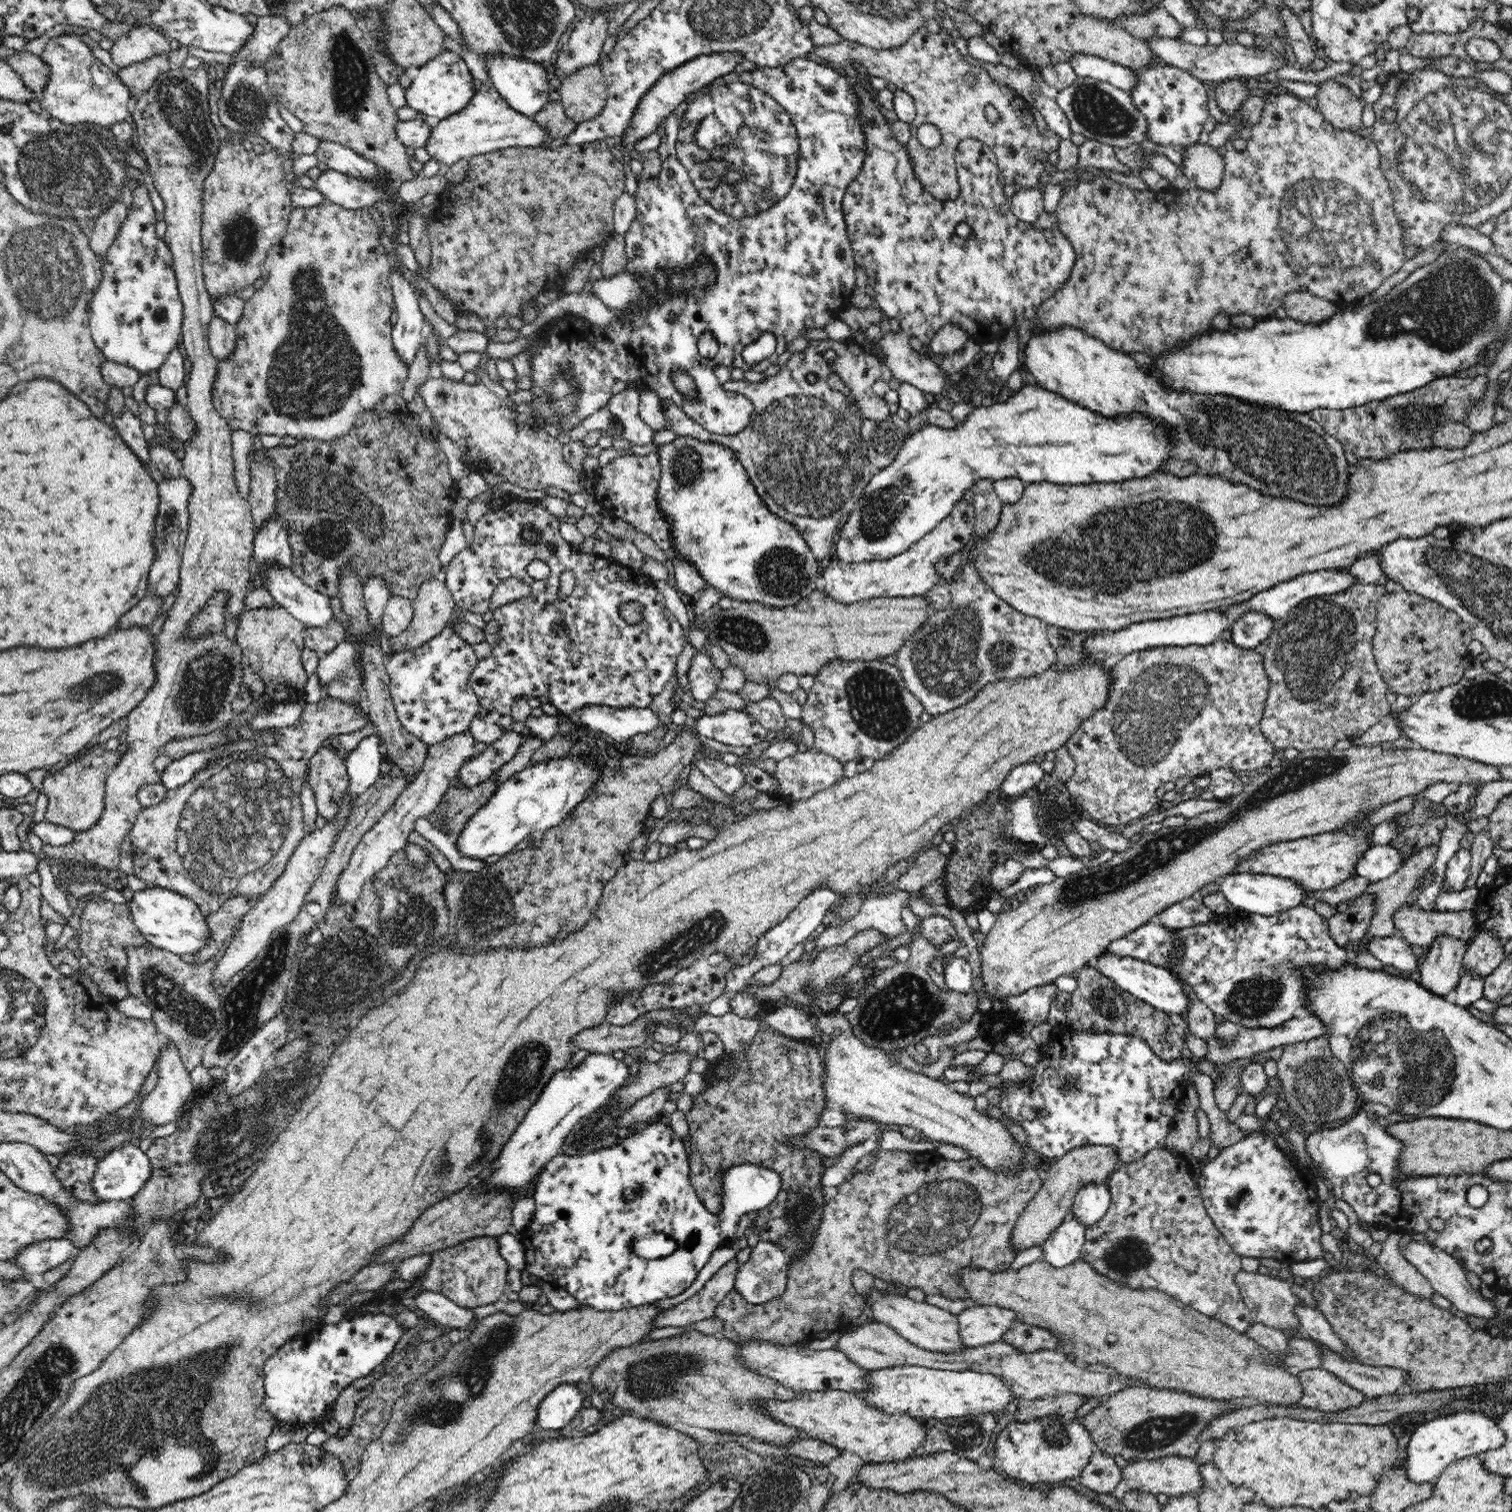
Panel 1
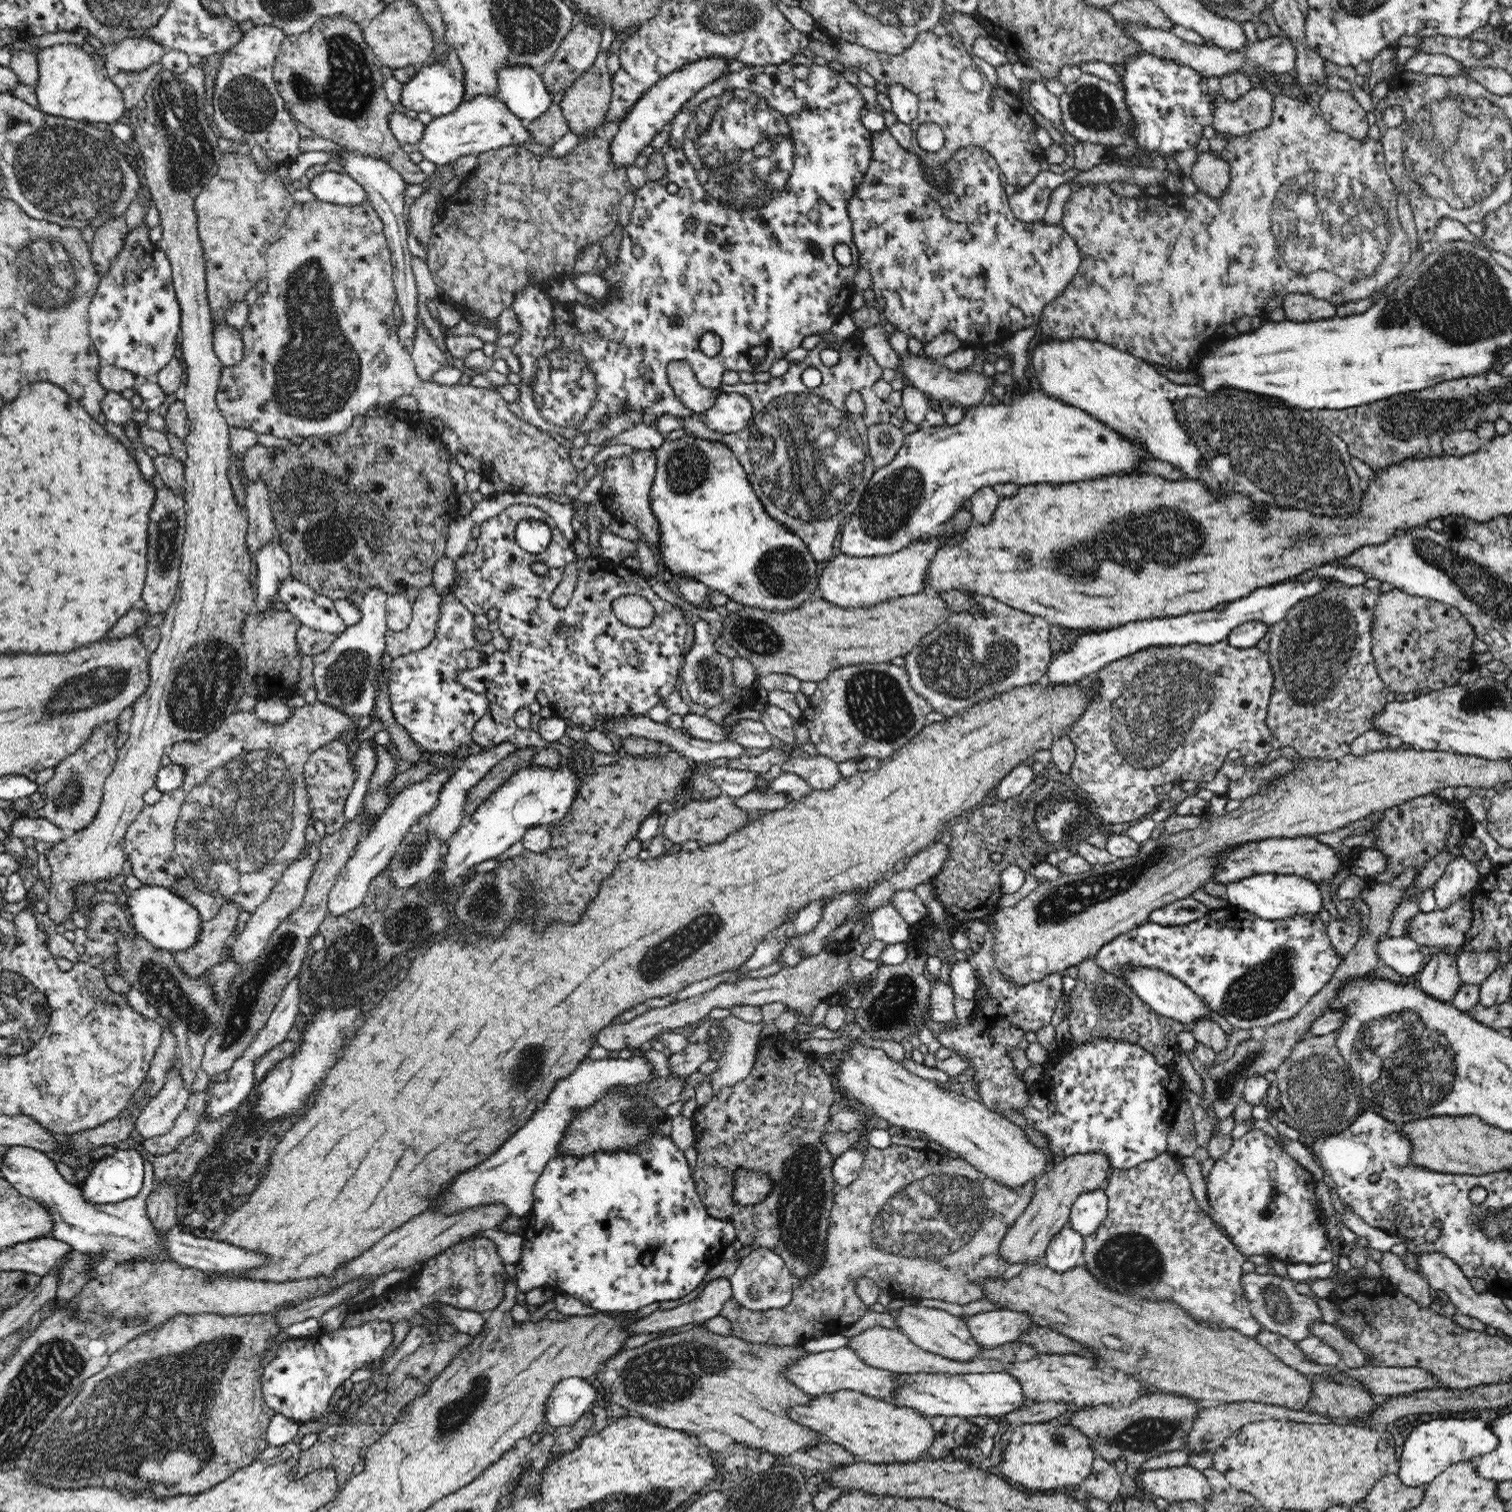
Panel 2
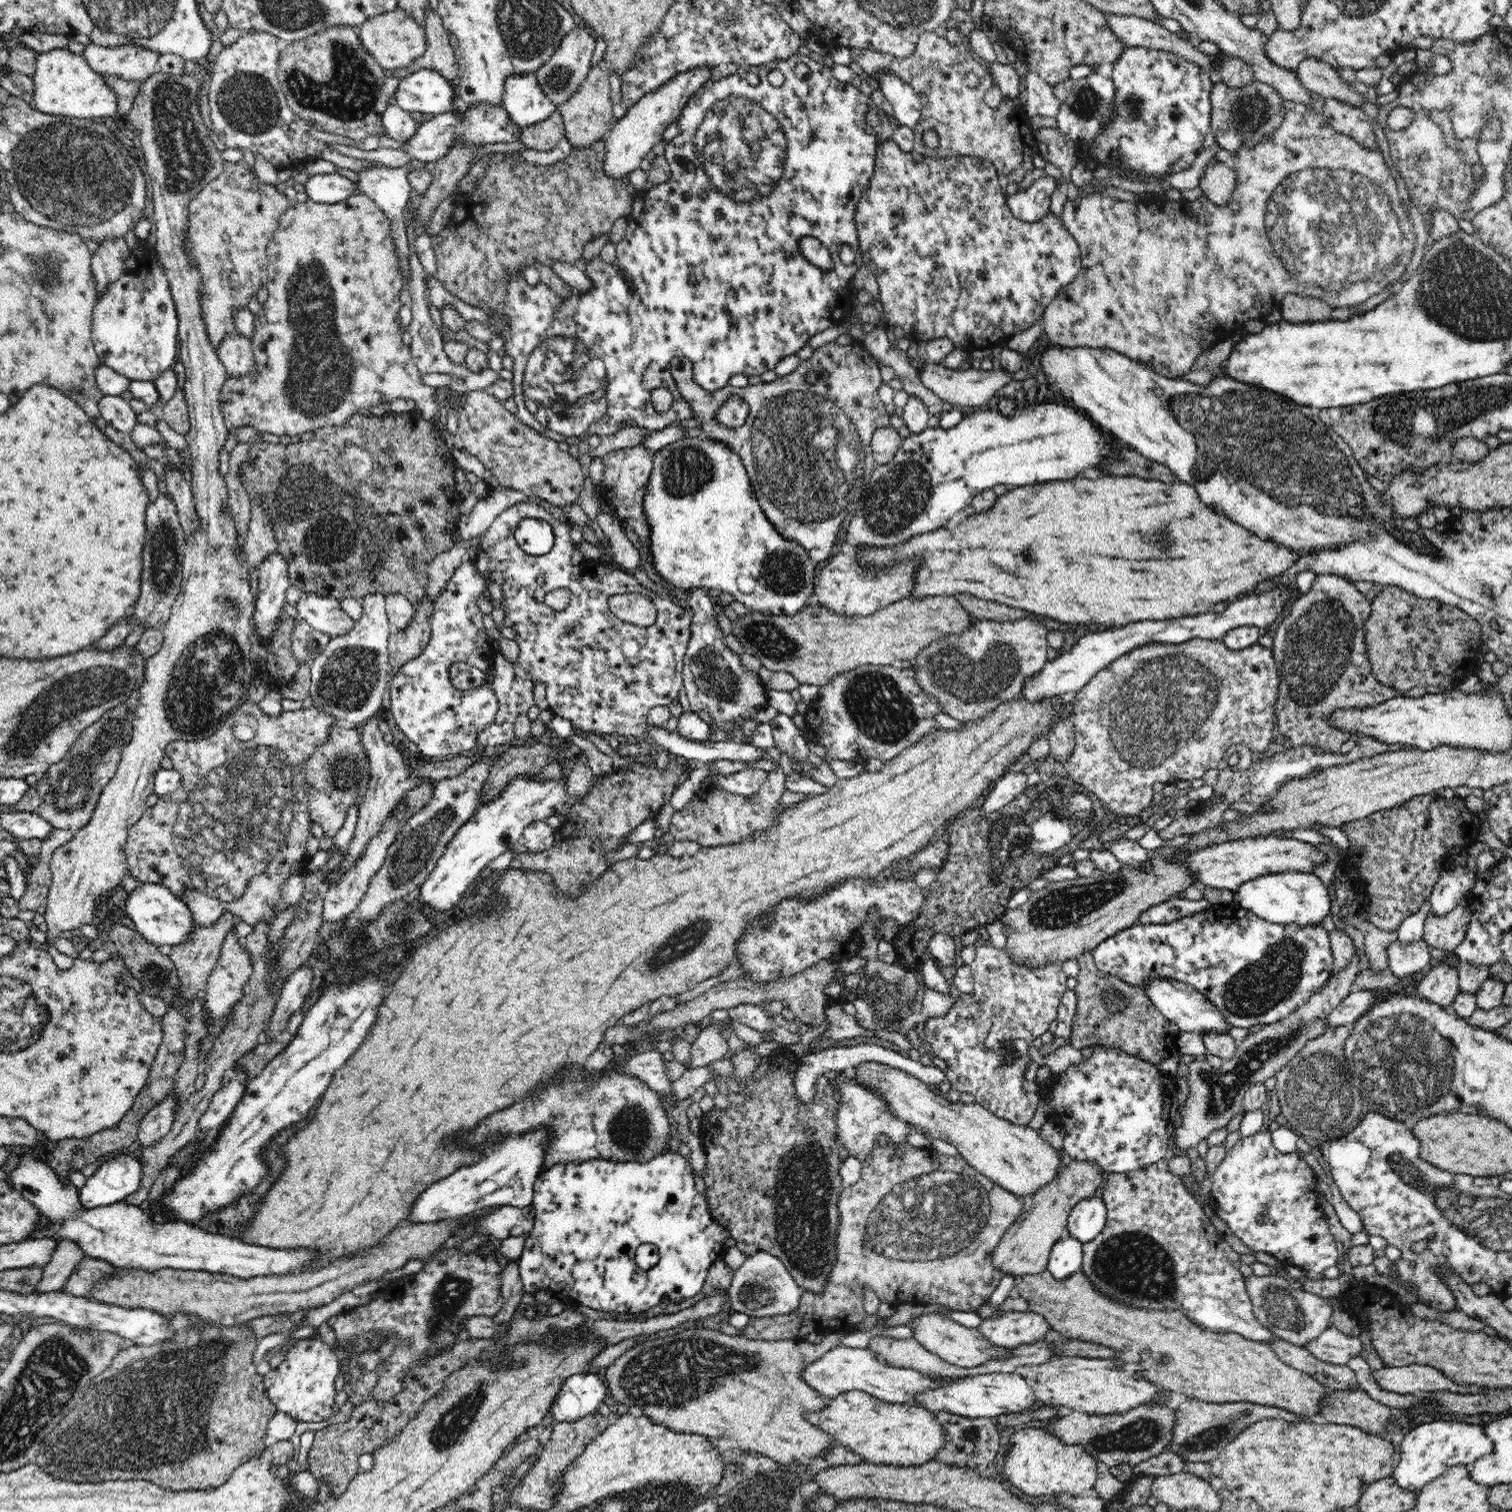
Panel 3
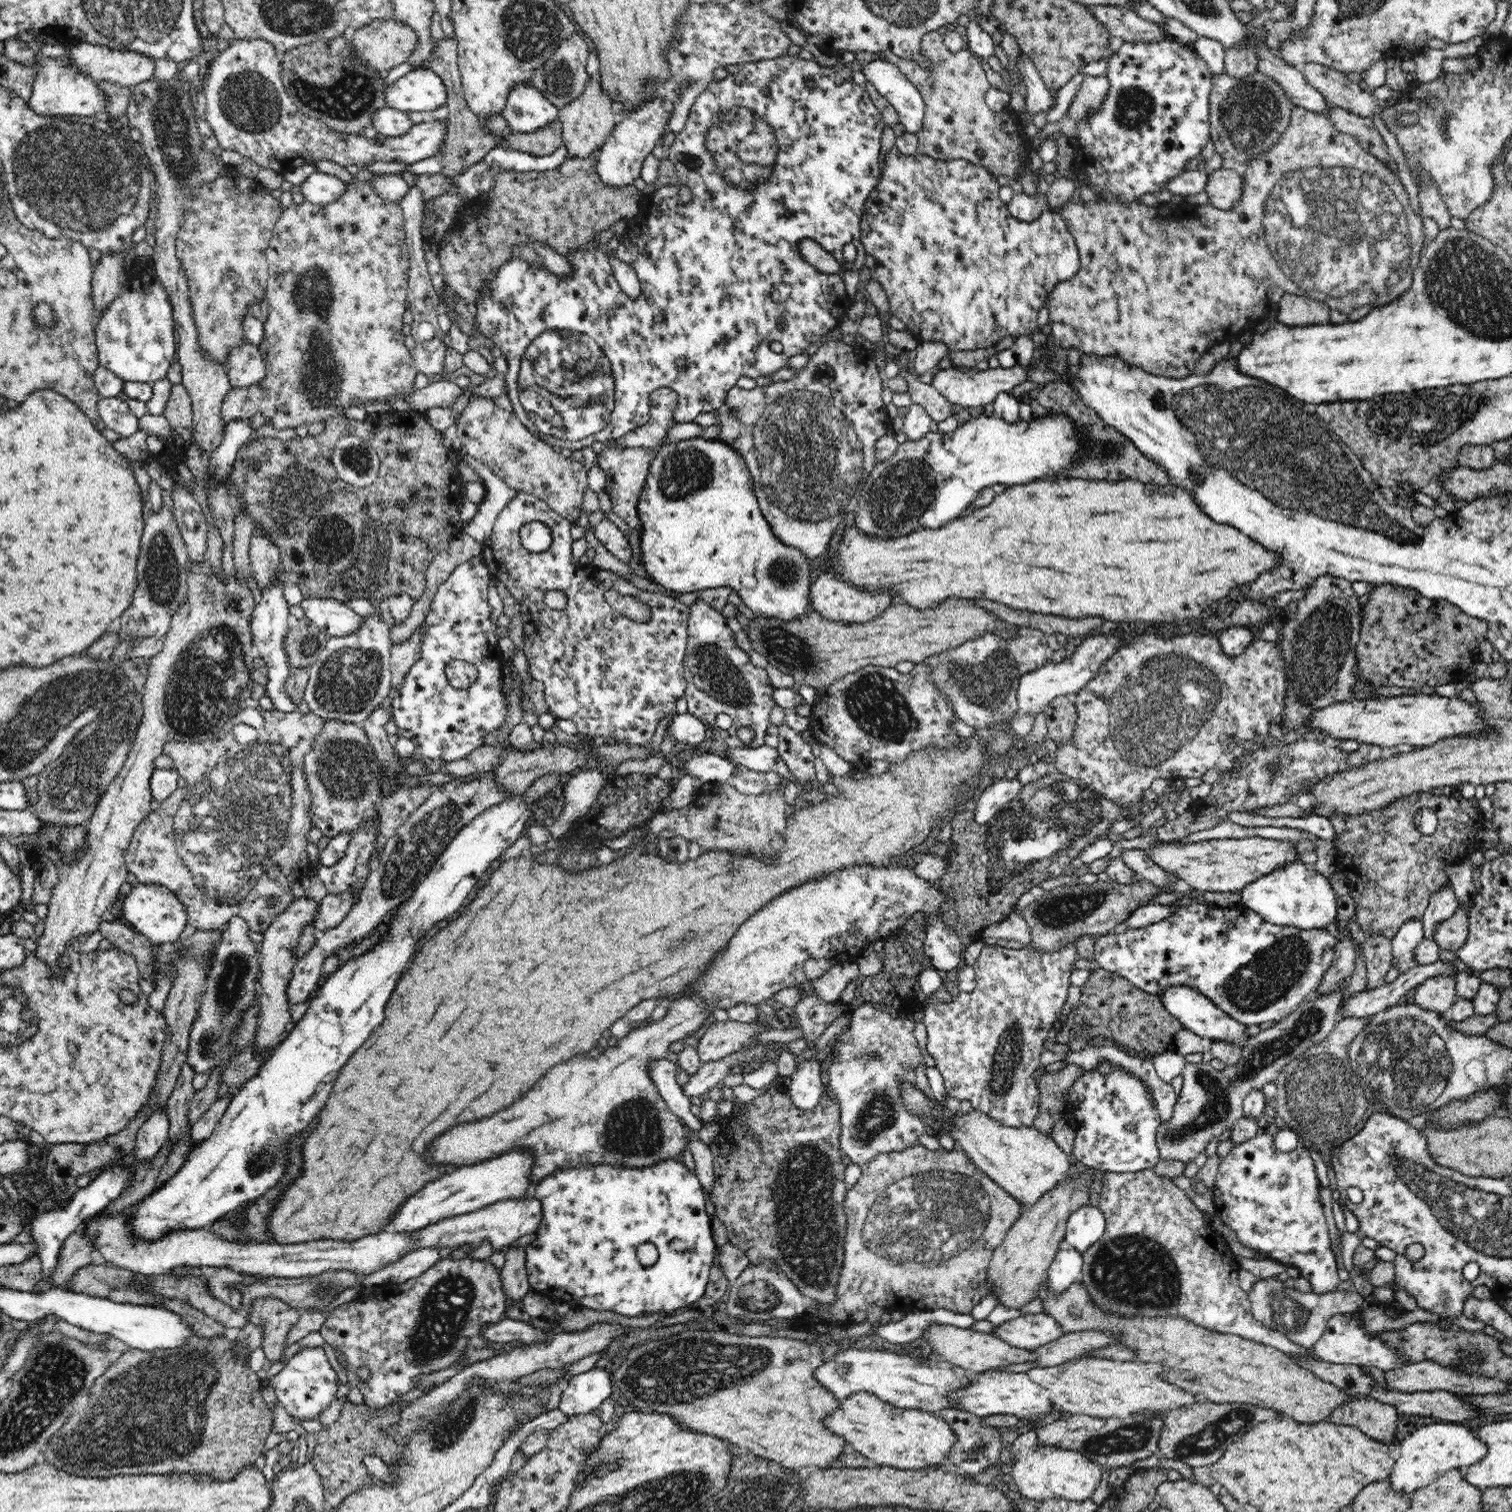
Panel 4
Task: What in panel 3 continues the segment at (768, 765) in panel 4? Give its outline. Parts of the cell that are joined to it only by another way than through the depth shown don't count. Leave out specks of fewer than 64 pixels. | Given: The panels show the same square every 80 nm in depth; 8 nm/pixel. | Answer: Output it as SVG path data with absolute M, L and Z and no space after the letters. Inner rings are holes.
M652 725L647 732L650 740L665 746L671 757L687 764L708 762L708 760L733 760L742 763L754 763L766 758L766 749L754 746L752 743L737 743L732 740L718 742L693 741L681 737L676 731Z

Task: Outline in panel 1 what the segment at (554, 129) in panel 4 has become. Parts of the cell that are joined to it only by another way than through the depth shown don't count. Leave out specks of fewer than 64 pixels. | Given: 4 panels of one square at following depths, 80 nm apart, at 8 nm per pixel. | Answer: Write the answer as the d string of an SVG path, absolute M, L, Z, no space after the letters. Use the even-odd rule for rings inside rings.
M552 99L540 112L537 112L532 119L541 128L544 128L550 140L565 138L574 132L577 123L568 118L560 100Z

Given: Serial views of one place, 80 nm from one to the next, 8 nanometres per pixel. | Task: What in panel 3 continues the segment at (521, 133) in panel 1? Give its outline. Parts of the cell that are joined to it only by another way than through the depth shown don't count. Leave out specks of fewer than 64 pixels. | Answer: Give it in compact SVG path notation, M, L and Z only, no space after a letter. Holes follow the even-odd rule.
M480 103L472 105L463 114L463 117L456 117L452 113L444 113L433 116L428 121L419 124L417 132L412 138L402 141L399 149L410 155L410 158L426 162L440 160L448 148L452 146L454 138L461 138L465 144L496 144L496 142L516 142L520 138L521 129L515 126L508 117L503 106Z

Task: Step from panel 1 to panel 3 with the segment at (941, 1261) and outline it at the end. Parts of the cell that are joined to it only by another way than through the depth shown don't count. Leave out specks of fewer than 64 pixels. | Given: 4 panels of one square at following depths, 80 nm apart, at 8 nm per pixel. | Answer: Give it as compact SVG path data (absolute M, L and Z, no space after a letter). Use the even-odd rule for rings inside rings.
M904 1145L899 1151L894 1147L876 1147L861 1162L863 1164L860 1180L842 1190L839 1194L838 1208L840 1213L840 1224L836 1237L836 1264L830 1273L828 1284L824 1288L822 1296L815 1296L812 1292L804 1292L802 1304L798 1306L796 1312L786 1314L784 1316L772 1316L768 1318L760 1318L758 1320L751 1319L750 1324L744 1330L746 1337L752 1340L802 1340L804 1336L810 1332L845 1332L853 1326L857 1326L867 1318L864 1307L864 1294L872 1290L882 1303L891 1304L894 1308L901 1305L941 1305L943 1308L952 1311L962 1311L975 1313L978 1307L984 1304L994 1292L994 1289L1000 1283L1002 1273L992 1265L992 1254L1004 1233L1016 1222L1021 1214L1025 1211L1027 1200L1018 1197L1007 1190L1004 1190L999 1184L992 1182L987 1176L980 1174L973 1166L967 1163L960 1154L942 1155L933 1148L916 1147L914 1145Z

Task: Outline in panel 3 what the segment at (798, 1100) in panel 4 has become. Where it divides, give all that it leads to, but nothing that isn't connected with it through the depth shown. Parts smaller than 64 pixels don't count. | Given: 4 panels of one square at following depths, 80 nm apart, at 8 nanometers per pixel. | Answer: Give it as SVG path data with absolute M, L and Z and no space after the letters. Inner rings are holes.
M862 1041L861 1043L853 1042L849 1045L842 1045L837 1047L828 1047L817 1053L804 1054L797 1058L798 1068L794 1072L794 1087L795 1094L800 1103L804 1105L810 1104L816 1095L816 1081L818 1077L830 1076L838 1070L847 1070L861 1065L863 1062L878 1062L890 1065L892 1068L903 1070L915 1074L926 1085L940 1085L944 1082L944 1071L935 1067L934 1065L922 1065L920 1061L915 1061L898 1052L892 1047L886 1045L876 1044L876 1042Z

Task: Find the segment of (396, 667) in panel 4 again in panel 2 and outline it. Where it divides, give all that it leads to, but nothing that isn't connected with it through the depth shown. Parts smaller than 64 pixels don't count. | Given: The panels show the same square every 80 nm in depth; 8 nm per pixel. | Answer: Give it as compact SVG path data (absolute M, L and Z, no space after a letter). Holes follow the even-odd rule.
M432 584L424 587L413 603L413 612L408 628L403 631L389 631L385 652L388 663L399 656L408 656L411 652L426 648L436 634L436 620L440 615L444 592L438 592Z

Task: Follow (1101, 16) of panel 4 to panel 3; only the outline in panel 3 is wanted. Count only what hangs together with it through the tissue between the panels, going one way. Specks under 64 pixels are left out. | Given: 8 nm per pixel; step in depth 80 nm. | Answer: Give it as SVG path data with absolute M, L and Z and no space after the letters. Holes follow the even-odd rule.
M1102 12L1112 33L1127 46L1144 46L1154 50L1177 52L1182 58L1208 69L1212 57L1204 55L1189 41L1166 30L1160 23L1135 14L1112 14Z

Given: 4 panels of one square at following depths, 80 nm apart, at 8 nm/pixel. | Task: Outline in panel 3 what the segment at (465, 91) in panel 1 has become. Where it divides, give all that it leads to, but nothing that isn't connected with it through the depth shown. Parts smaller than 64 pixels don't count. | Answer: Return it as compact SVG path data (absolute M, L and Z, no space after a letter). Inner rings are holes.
M427 68L400 78L392 95L395 104L409 113L444 114L452 104L450 83L440 73Z

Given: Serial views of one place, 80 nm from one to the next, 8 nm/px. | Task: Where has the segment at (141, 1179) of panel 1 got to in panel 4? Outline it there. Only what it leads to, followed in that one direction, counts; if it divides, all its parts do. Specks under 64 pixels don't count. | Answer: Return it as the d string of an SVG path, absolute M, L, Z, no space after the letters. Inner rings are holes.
M125 1162L124 1167L113 1167L113 1168L104 1168L102 1172L89 1183L86 1187L80 1187L79 1191L62 1207L54 1208L54 1210L44 1210L39 1212L36 1210L35 1214L30 1218L28 1222L28 1228L30 1228L30 1235L32 1240L36 1245L37 1256L41 1260L41 1269L42 1276L37 1283L37 1286L30 1290L31 1294L36 1294L37 1296L42 1296L46 1292L54 1289L54 1283L52 1283L52 1273L56 1266L58 1266L59 1261L59 1252L64 1244L64 1241L76 1231L79 1230L80 1226L84 1222L106 1208L112 1199L118 1196L122 1188L126 1188L132 1180L133 1171L130 1171L131 1162Z

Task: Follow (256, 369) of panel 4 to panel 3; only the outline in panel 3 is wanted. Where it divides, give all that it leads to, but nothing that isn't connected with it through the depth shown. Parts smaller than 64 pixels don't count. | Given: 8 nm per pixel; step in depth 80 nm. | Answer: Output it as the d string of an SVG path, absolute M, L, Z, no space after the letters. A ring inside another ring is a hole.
M243 335L228 336L217 352L220 362L227 370L227 376L234 379L244 378L256 368L252 353L252 342Z

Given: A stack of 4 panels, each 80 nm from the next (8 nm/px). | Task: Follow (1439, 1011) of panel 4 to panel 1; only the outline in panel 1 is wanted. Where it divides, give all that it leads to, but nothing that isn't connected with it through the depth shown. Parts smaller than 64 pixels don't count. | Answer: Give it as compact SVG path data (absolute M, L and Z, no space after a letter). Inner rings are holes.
M1448 935L1438 936L1418 968L1419 983L1428 991L1445 997L1460 982L1462 956L1468 948L1469 942Z

